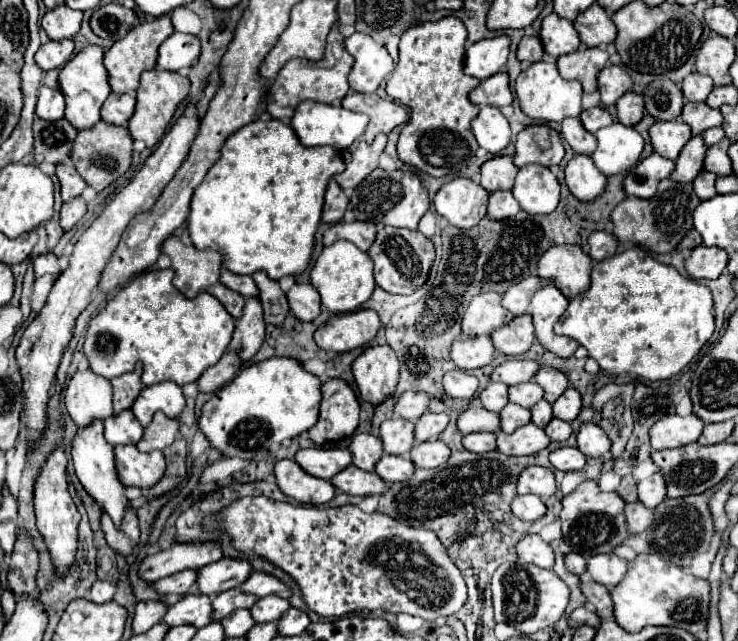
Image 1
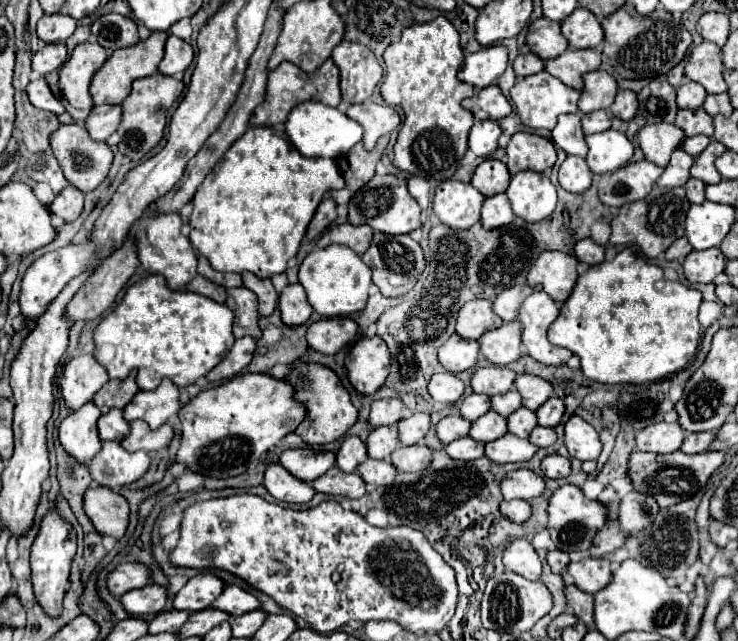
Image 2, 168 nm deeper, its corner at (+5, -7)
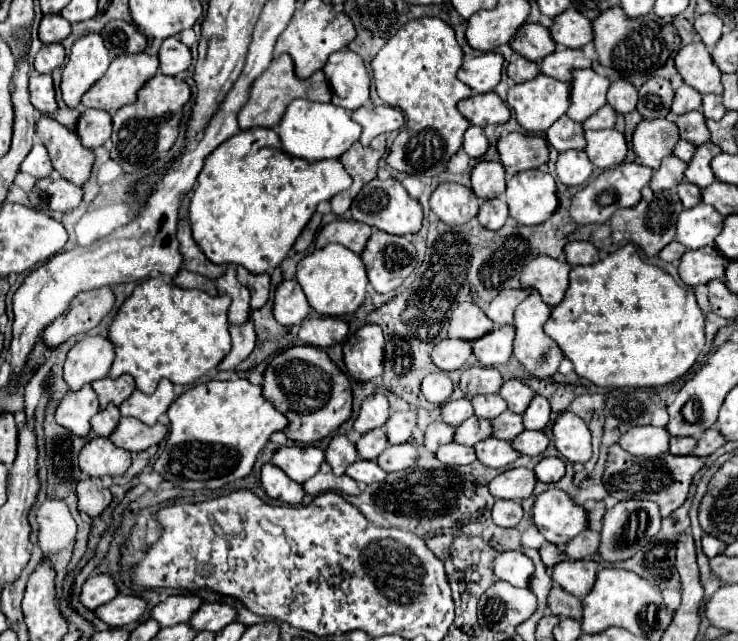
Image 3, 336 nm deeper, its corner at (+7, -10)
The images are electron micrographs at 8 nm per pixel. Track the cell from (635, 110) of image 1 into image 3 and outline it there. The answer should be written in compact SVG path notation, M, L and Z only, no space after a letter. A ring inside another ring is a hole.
M616 80L610 84L608 104L618 114L628 114L628 112L636 110L636 100L638 100L638 92L628 80Z

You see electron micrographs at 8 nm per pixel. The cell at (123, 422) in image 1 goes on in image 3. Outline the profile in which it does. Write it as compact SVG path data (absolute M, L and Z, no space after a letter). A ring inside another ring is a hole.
M108 404L104 410L100 410L96 416L92 416L90 426L96 436L110 436L114 432L114 428L118 426L118 420L120 420L118 406Z

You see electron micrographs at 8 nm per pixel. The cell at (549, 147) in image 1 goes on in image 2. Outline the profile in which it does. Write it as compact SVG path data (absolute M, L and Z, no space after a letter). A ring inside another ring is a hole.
M522 131L512 135L506 147L506 155L510 175L516 175L526 169L542 173L556 163L556 149L550 139Z

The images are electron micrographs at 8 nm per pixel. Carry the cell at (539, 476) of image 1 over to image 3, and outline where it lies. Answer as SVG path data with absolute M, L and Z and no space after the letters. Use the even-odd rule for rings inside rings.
M512 468L498 474L490 484L490 492L494 498L508 498L508 500L524 500L532 494L536 484L536 476L528 468Z

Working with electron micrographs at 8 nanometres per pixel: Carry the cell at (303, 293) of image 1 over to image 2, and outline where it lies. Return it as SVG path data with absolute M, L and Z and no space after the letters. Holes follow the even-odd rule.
M300 283L284 287L284 291L280 293L278 307L280 307L280 313L282 313L282 321L288 327L304 325L310 319L310 315L314 313L312 305L306 301L306 293L304 293Z

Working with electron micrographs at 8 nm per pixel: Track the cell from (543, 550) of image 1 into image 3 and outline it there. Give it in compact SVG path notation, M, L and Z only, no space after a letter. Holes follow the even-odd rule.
M510 550L498 554L492 566L494 566L496 580L504 580L516 588L528 586L528 580L534 572L532 560L522 550Z

